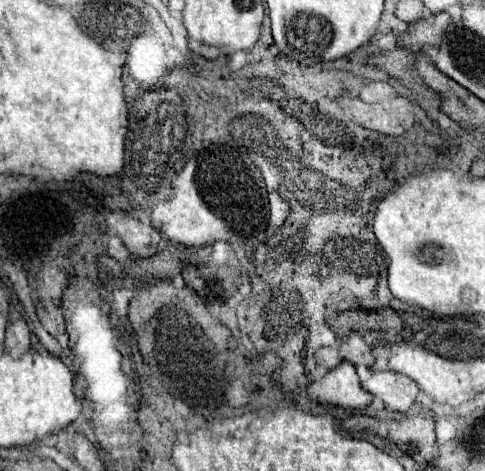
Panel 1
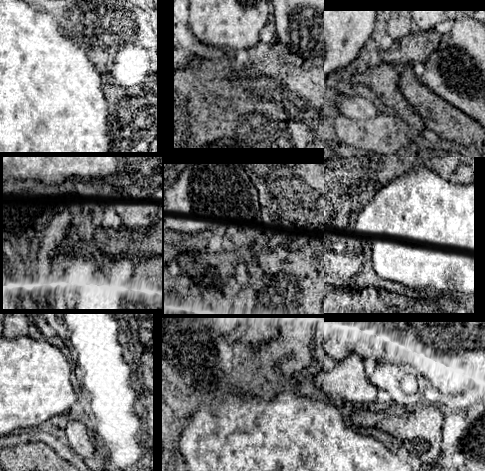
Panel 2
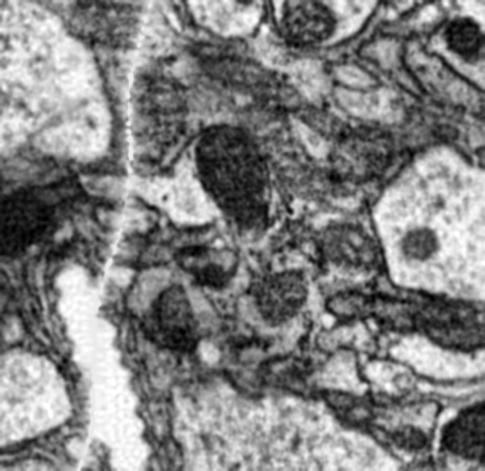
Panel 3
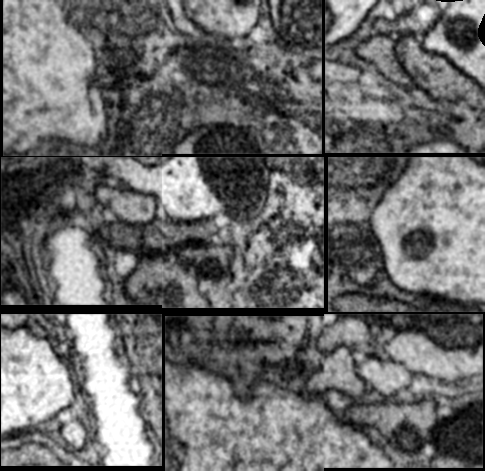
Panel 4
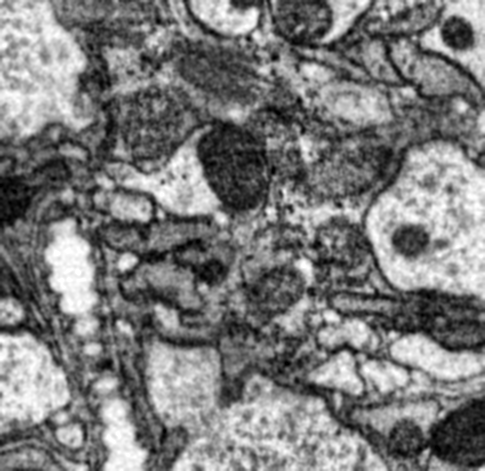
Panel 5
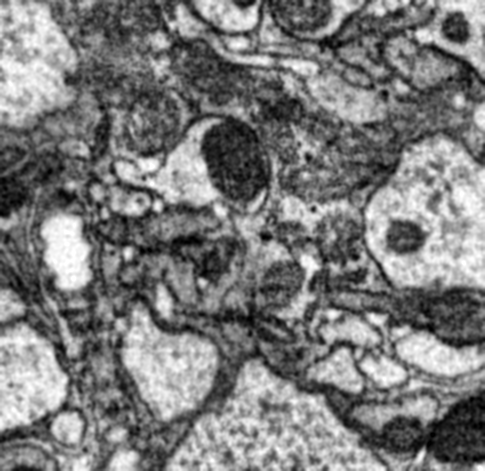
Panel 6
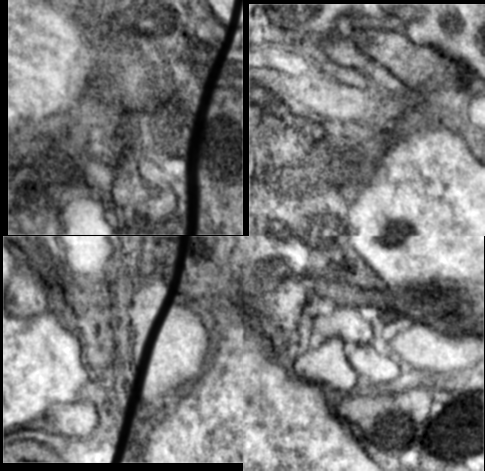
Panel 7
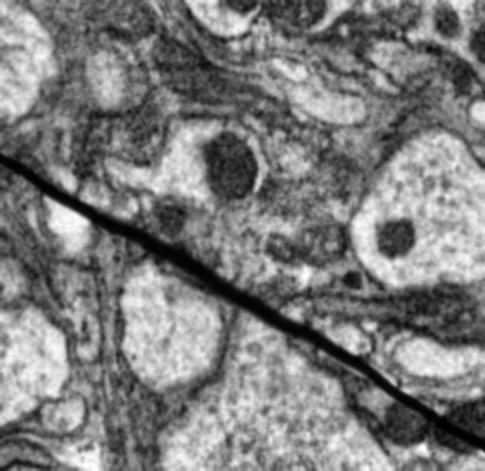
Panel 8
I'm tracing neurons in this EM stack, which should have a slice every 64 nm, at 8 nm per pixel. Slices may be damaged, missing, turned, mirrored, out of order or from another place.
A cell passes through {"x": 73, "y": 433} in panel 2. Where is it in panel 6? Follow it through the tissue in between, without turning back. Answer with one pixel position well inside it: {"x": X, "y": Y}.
{"x": 68, "y": 428}

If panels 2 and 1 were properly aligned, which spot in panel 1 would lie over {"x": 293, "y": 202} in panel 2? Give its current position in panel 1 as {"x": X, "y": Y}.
{"x": 300, "y": 183}

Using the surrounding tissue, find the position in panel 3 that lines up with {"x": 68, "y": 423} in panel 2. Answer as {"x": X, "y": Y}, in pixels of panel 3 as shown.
{"x": 69, "y": 441}

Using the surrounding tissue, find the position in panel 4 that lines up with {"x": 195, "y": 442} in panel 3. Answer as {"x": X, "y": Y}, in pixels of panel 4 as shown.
{"x": 197, "y": 449}

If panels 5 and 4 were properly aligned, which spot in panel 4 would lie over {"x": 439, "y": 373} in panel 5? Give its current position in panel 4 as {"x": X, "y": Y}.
{"x": 437, "y": 369}

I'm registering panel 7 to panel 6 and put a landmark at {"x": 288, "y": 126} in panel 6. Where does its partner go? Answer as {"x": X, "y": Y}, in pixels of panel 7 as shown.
{"x": 275, "y": 123}

